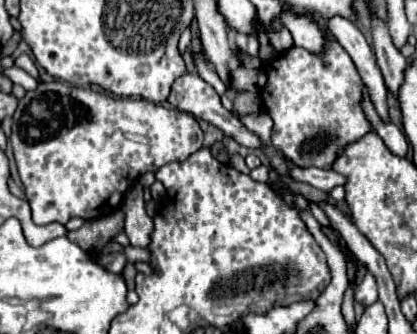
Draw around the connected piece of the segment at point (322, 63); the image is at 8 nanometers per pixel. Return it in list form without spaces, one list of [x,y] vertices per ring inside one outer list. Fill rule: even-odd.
[[[329,41],[323,55],[291,47],[271,59],[265,73],[267,83],[261,89],[261,99],[263,109],[273,119],[271,141],[289,163],[297,167],[331,169],[337,155],[341,155],[349,143],[373,131],[361,111],[361,77],[349,53],[337,41]]]

